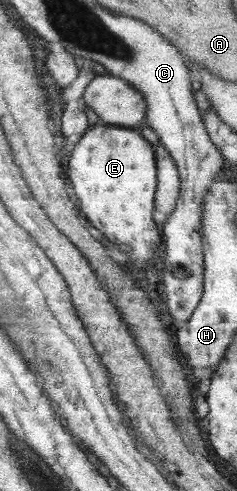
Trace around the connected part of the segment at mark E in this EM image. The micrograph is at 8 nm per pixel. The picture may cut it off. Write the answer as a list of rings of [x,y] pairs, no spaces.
[[[98,124],[90,128],[79,141],[73,154],[66,156],[66,177],[73,182],[71,188],[81,210],[92,226],[99,229],[107,240],[115,244],[130,246],[128,265],[136,276],[141,276],[143,265],[157,254],[159,246],[164,243],[164,235],[153,220],[155,212],[155,192],[158,189],[158,166],[156,149],[135,128],[117,125]]]

